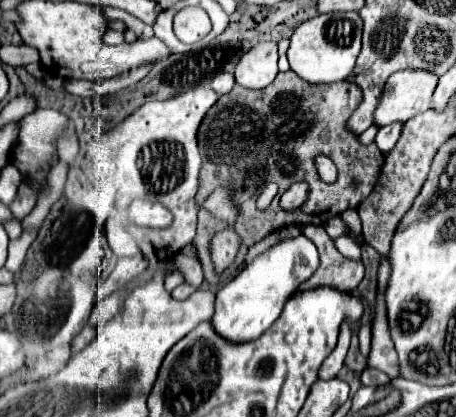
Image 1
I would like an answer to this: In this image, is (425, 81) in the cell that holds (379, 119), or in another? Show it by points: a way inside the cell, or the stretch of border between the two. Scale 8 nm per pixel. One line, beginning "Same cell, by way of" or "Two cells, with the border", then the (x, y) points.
Same cell, by way of (401, 102)

